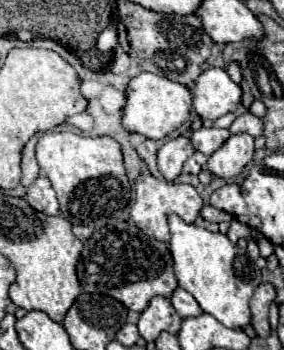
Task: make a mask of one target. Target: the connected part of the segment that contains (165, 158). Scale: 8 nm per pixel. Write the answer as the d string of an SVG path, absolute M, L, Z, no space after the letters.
M178 135L174 139L168 139L160 151L158 151L158 169L160 173L172 181L180 175L184 161L194 153L194 147L190 143L190 139L186 139L184 135Z

